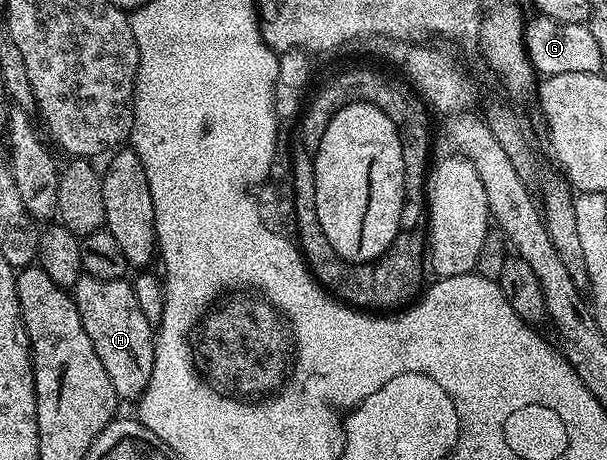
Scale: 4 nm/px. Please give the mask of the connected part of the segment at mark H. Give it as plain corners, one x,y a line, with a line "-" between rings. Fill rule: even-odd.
82,275
71,288
71,296
83,319
83,331
91,338
95,355
111,379
122,402
136,402
147,387
155,363
155,325
143,315
128,280
99,279

